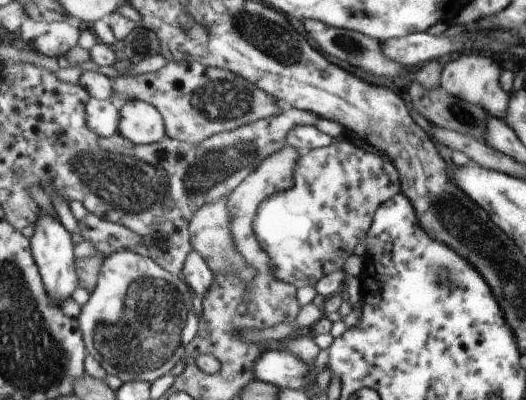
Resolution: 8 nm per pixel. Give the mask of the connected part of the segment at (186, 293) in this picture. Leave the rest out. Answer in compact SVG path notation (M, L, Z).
M119 251L106 257L101 265L98 283L95 290L90 293L89 300L82 306L82 314L80 315L80 327L84 336L84 341L89 354L93 359L97 359L99 364L113 376L117 376L123 383L133 381L155 382L157 378L165 376L169 370L173 370L177 366L177 362L186 356L187 345L197 336L200 327L200 318L197 317L197 312L193 310L193 292L192 288L183 277L183 275L175 276L163 268L156 260L150 256L141 256L133 251Z

